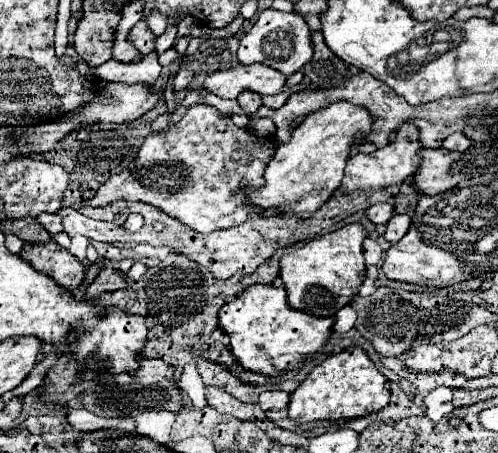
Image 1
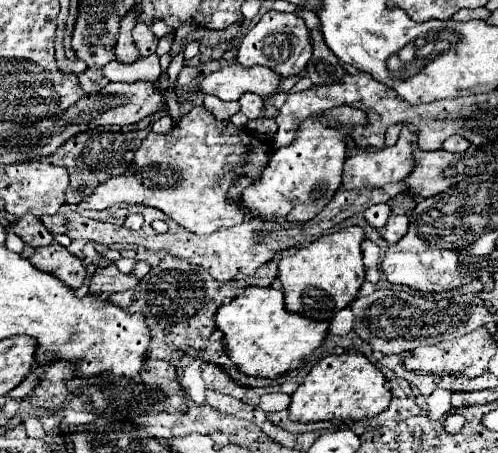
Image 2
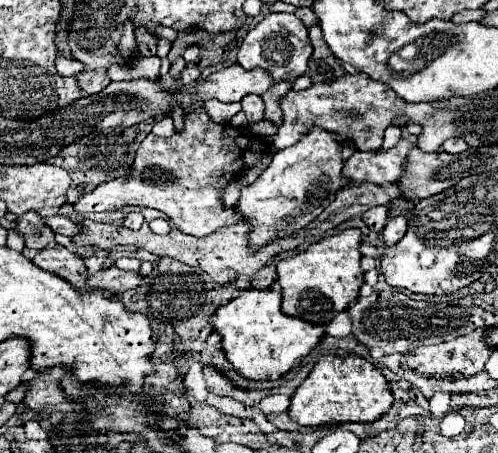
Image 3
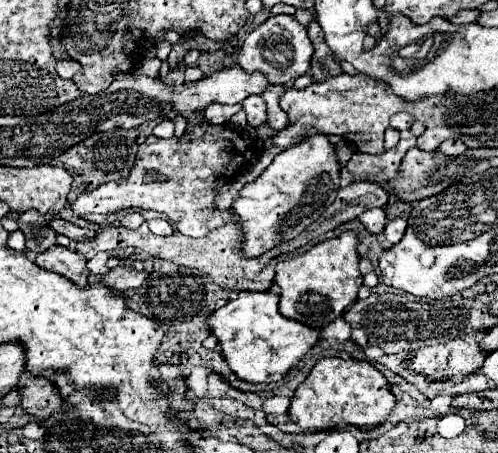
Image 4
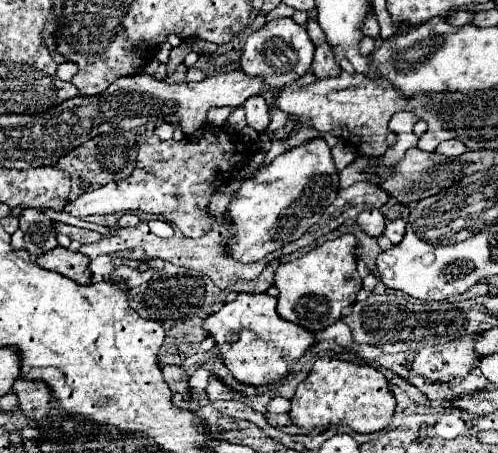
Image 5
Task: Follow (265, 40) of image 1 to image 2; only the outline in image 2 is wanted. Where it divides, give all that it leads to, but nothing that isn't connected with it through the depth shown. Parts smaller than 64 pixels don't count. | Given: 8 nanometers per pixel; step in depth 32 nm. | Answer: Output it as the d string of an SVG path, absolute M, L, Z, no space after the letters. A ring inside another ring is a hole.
M270 10L262 16L262 20L244 36L236 60L244 66L264 66L276 72L282 78L296 76L304 72L308 60L312 58L312 44L310 44L310 30L306 28L304 20L296 14L284 14Z

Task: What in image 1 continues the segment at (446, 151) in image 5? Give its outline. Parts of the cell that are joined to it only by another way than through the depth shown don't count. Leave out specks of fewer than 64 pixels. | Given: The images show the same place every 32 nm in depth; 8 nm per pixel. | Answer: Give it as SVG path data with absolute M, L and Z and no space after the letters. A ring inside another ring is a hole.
M456 132L456 134L452 134L452 136L448 136L448 138L444 140L442 148L446 148L446 150L458 150L458 152L464 152L470 144L472 144L472 142L470 142L464 134Z

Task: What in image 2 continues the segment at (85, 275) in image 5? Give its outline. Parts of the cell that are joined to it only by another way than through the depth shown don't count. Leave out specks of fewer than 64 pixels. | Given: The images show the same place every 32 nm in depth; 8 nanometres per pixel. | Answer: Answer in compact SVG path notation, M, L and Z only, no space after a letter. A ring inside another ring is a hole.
M56 242L50 246L44 246L44 248L36 248L30 262L36 268L54 274L58 280L62 280L64 284L68 284L74 290L84 286L84 282L86 282L84 262Z

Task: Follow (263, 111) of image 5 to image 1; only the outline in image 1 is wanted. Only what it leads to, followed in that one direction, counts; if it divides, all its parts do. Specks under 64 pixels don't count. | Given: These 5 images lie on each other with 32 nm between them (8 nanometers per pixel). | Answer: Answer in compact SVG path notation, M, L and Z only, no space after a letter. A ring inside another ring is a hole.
M242 92L242 94L238 96L238 104L242 106L244 114L252 118L252 116L258 112L258 108L262 106L262 98L260 98L256 92Z

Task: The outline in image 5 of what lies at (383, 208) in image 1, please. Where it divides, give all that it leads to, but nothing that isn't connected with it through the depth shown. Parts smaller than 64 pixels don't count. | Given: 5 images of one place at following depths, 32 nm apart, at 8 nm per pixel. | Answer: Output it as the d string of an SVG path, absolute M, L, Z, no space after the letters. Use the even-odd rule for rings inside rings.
M370 208L370 210L364 210L364 212L358 214L356 224L358 224L368 236L378 238L378 236L382 236L382 232L384 232L386 220L384 220L384 216L382 216L376 208Z

